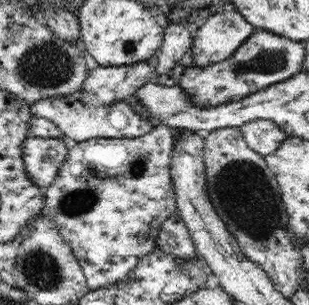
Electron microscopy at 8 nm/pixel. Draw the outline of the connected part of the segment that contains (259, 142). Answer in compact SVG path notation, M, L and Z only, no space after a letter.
M270 119L246 121L240 127L252 149L263 156L274 153L290 135Z

